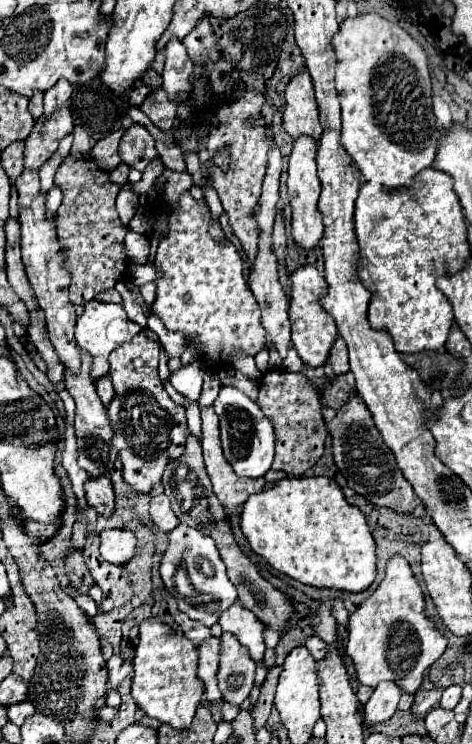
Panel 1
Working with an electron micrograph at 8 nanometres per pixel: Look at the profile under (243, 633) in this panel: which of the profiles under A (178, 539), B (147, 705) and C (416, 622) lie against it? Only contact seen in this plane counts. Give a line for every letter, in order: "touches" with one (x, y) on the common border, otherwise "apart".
A: touches (225, 609)
B: apart
C: apart

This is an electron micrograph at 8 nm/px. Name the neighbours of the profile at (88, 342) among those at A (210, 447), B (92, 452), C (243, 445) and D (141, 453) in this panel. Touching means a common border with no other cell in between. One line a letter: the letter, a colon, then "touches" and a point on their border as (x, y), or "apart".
A: apart
B: touches (90, 364)
C: apart
D: touches (116, 348)

